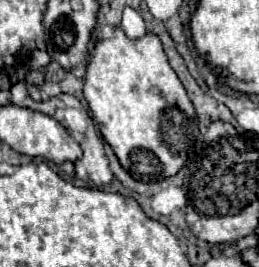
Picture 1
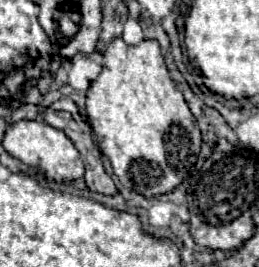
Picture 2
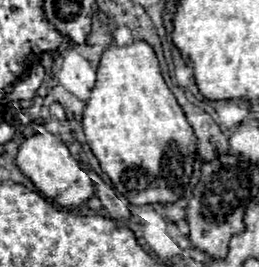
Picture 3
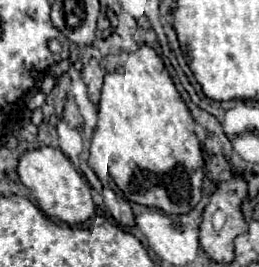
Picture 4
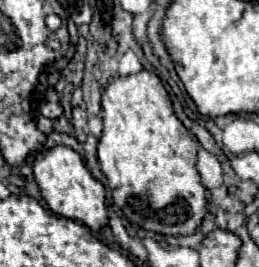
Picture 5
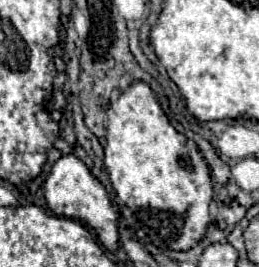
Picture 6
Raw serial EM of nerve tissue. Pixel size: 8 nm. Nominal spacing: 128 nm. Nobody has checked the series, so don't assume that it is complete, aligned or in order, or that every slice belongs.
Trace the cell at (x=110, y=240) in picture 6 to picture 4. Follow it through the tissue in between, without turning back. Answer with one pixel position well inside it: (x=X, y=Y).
(x=61, y=192)

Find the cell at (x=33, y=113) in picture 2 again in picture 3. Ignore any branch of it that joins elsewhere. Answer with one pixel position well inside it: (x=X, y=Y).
(x=2, y=133)

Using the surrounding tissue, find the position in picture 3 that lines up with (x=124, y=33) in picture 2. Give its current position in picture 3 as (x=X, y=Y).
(x=119, y=29)

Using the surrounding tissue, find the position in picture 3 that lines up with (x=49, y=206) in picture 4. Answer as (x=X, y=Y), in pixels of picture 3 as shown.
(x=56, y=200)

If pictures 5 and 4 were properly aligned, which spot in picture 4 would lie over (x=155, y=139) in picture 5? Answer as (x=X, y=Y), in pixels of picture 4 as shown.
(x=157, y=129)

